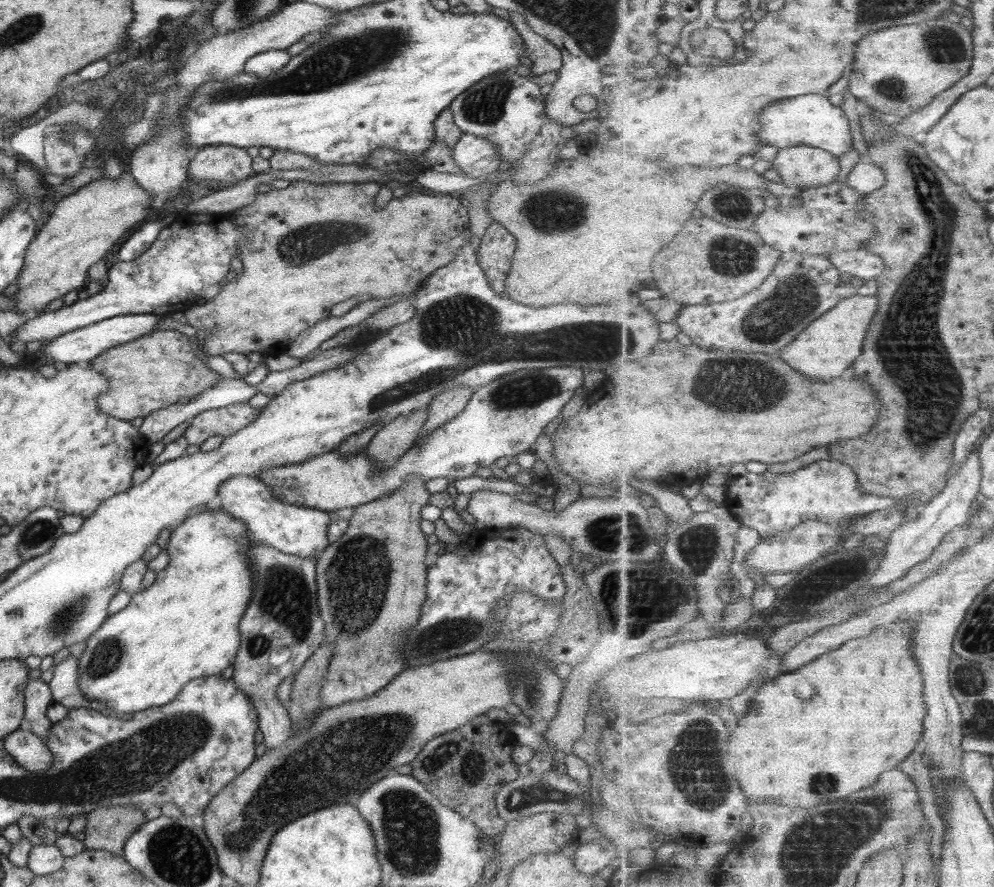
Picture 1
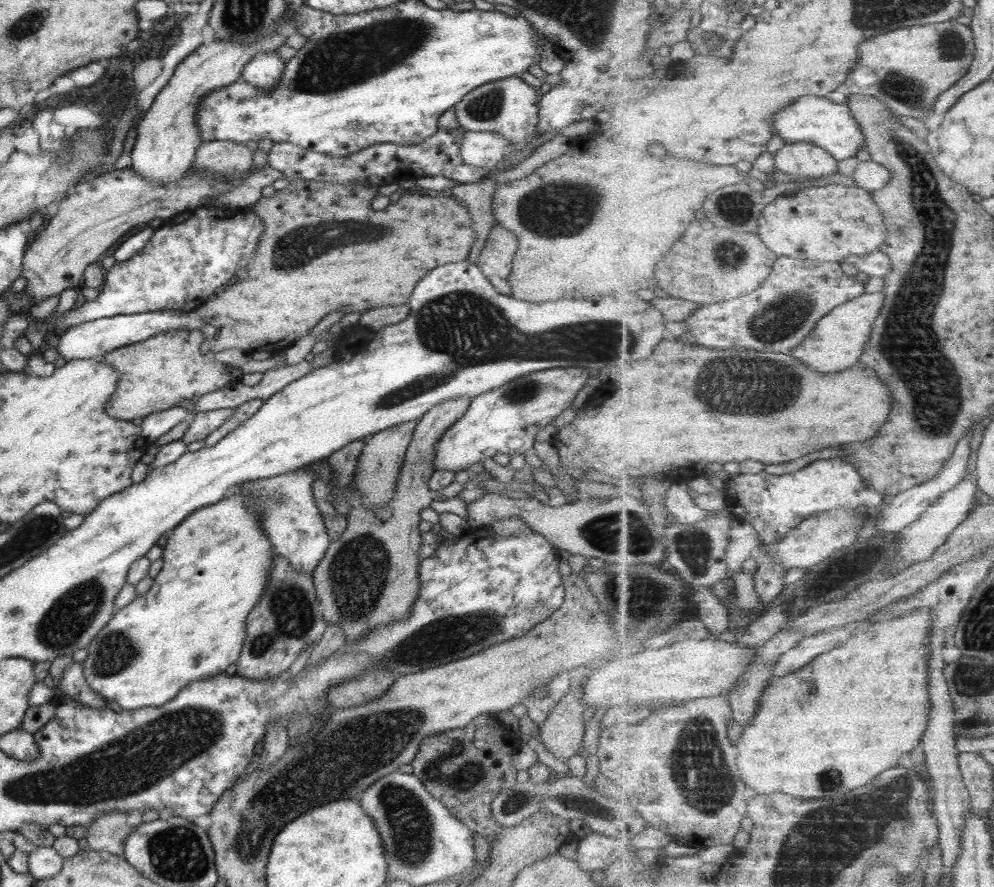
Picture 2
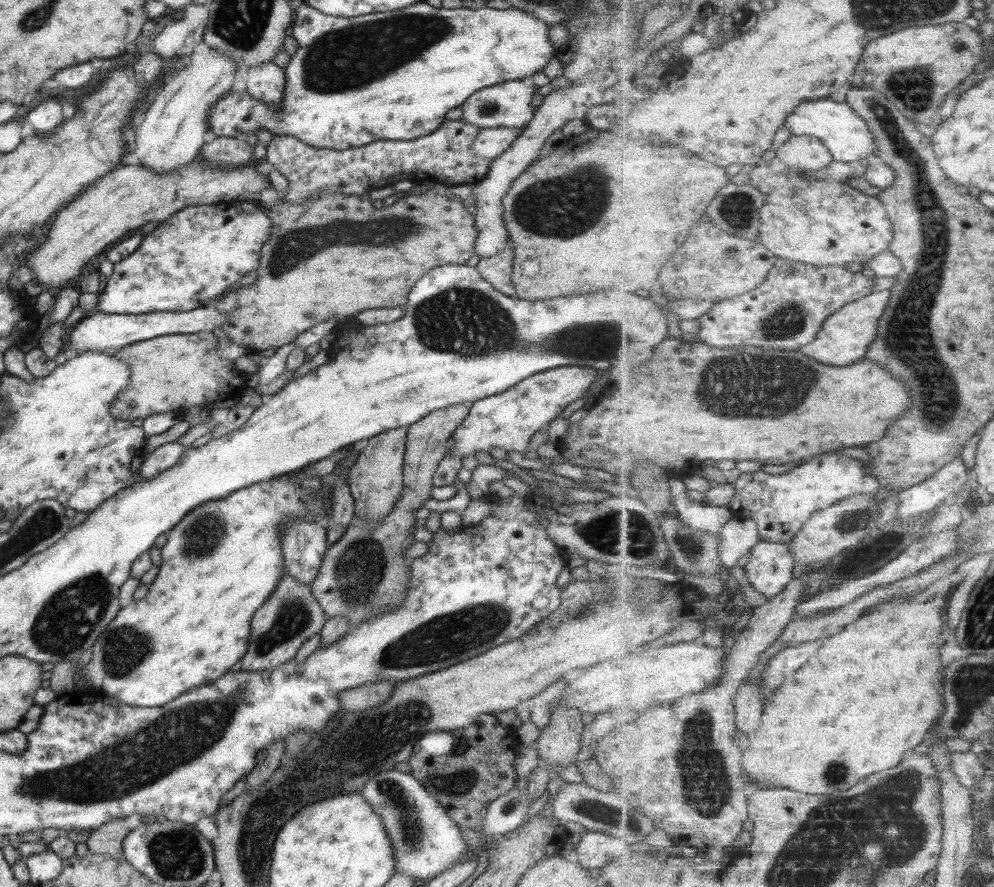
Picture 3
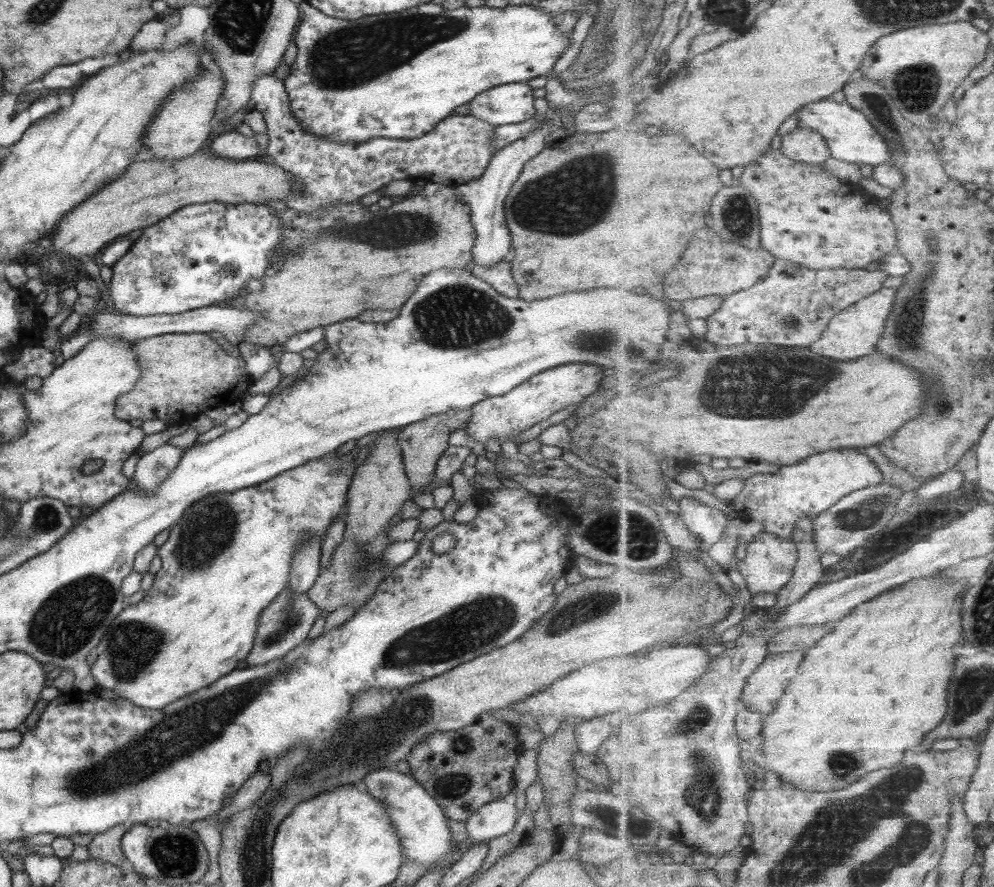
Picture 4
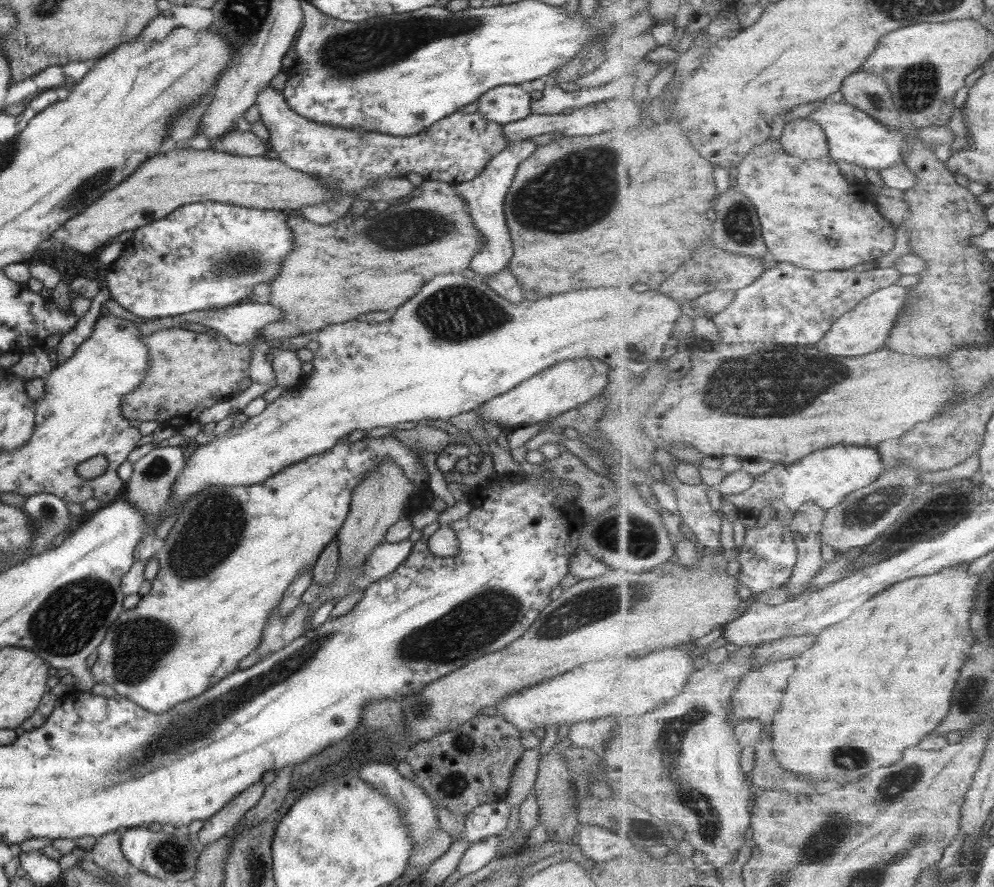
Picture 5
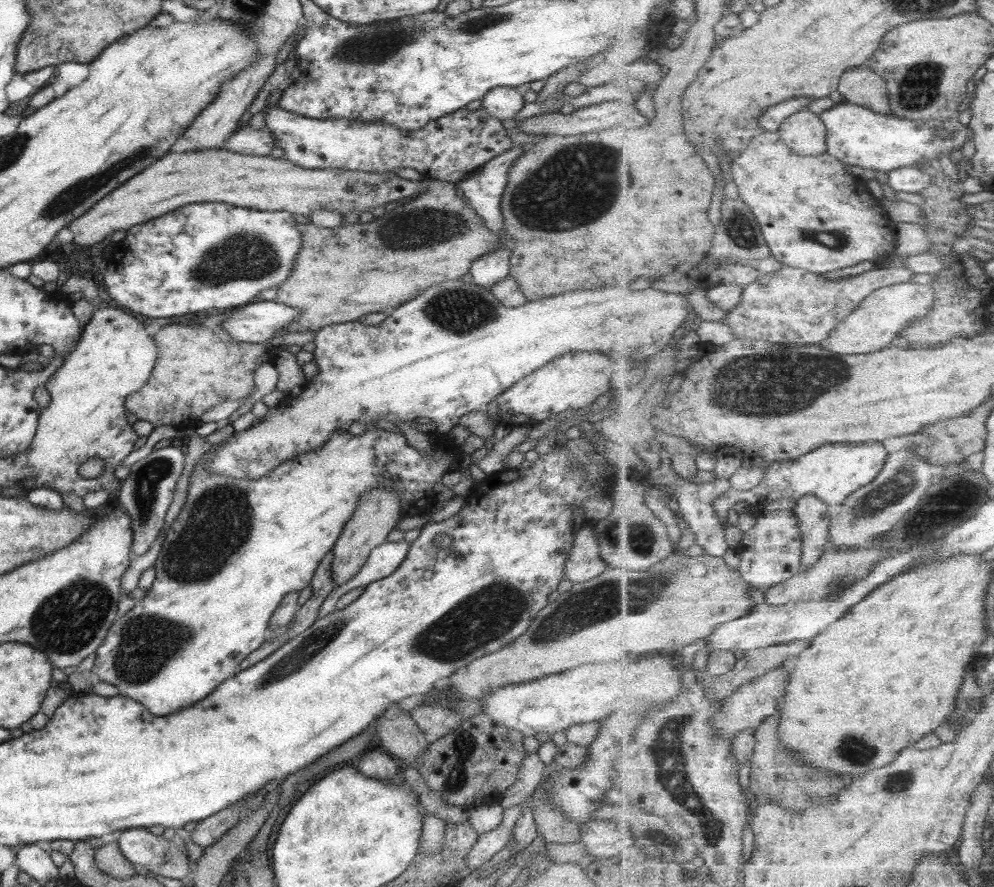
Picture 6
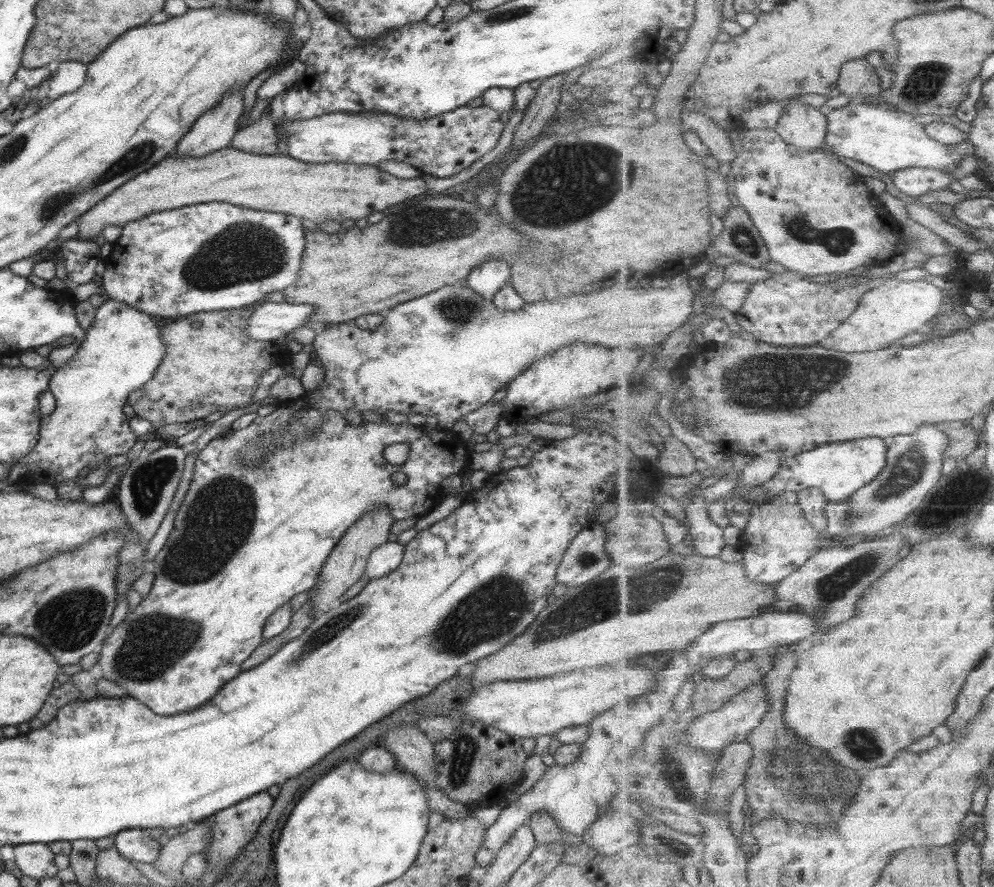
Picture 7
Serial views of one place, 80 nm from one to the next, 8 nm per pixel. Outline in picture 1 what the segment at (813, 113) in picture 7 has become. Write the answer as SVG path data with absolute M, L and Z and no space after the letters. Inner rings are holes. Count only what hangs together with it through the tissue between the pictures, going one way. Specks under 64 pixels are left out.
M812 146L781 149L773 160L783 183L788 187L817 188L835 182L841 172L839 158L832 152Z

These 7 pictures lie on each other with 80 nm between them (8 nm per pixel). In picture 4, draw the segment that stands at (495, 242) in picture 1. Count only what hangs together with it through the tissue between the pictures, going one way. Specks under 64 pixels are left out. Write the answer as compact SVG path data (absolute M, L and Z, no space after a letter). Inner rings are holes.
M509 259L503 260L493 266L475 266L472 275L485 281L495 292L505 298L518 298L517 283L510 272Z

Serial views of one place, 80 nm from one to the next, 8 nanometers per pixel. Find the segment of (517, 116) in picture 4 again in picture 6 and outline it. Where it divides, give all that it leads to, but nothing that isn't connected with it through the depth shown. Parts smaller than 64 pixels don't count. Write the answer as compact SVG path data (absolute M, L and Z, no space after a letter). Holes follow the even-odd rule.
M508 87L491 88L480 100L484 114L500 121L505 118L514 118L517 111L523 106L521 94Z

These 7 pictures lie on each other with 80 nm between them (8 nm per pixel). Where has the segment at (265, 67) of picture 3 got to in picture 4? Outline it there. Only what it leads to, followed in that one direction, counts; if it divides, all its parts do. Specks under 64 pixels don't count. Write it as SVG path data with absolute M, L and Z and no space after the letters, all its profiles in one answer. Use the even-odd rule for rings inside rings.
M273 73L261 75L253 81L250 96L250 108L261 112L265 122L266 134L268 136L267 146L263 150L264 155L273 158L273 162L283 171L290 172L294 178L296 188L294 192L284 200L289 209L308 214L309 212L320 212L330 204L341 202L353 202L364 194L377 191L392 180L405 180L422 178L425 182L435 182L443 186L456 187L464 182L475 180L485 170L494 150L490 145L495 125L477 120L471 115L451 114L441 119L432 129L417 138L401 140L383 137L373 137L358 143L339 143L333 139L307 132L290 111L288 96L285 92L283 81L278 80Z

